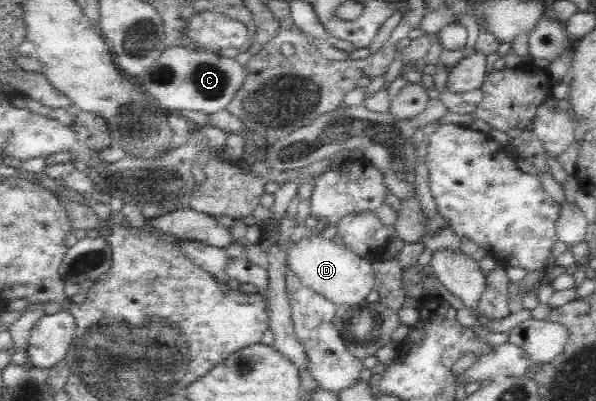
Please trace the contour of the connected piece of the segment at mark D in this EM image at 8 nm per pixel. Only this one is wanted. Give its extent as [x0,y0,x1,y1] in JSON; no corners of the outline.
[287,236,375,309]

